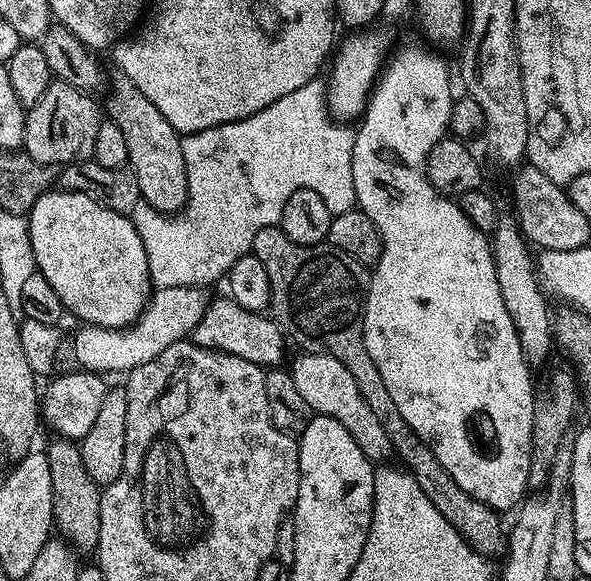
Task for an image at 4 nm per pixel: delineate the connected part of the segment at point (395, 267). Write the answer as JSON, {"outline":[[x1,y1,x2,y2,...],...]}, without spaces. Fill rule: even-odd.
{"outline":[[411,44,404,52,393,56,386,61,377,81,377,87,372,91,371,98,367,102,367,110,361,117,361,123,355,128,355,149,353,150,355,202,358,211,364,212,373,222,373,226,377,226,383,243,381,254,370,273,371,285,367,291,367,305,363,319,365,350,369,350,369,358,377,362,377,370,381,374,381,379,385,381,385,386,389,390,389,395,393,397,401,418,405,418,405,422,413,426,413,430,419,435,420,442,427,444,429,450,433,450,437,462,449,474,449,478,453,478,453,482,457,482,457,486,461,486,465,494,485,502,485,506,495,509,500,514,506,514,511,507,514,509,524,499,528,491,527,479,531,466,533,410,537,384,531,381,532,365,528,364,521,350,521,342,513,326,513,318,509,318,509,310,505,310,505,302,501,298,501,286,497,282,495,254,491,250,491,240,484,232,477,230,473,222,469,222,469,218,459,209,458,203,452,197,440,194,427,177,427,151,433,150,438,140,448,135,448,129,451,126,451,111,457,99,456,93,451,93,451,72,443,68,437,53,426,52,419,44]]}

